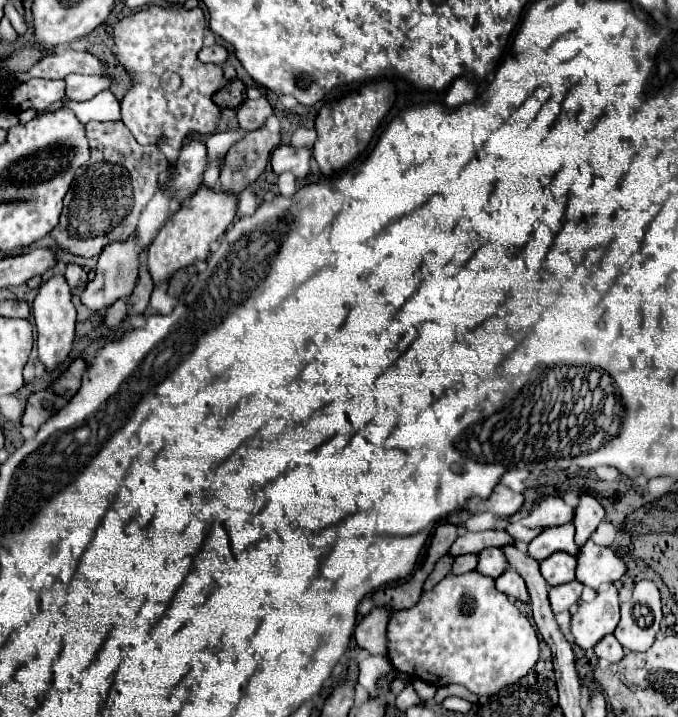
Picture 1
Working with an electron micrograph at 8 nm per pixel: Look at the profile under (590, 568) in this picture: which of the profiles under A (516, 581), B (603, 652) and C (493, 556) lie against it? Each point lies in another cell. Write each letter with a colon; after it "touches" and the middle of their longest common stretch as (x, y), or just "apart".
A: apart
B: apart
C: apart

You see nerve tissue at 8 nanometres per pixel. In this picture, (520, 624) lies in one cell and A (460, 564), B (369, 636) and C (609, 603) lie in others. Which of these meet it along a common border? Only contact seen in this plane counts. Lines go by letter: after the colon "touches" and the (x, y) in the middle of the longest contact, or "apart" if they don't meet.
A: touches (462, 573)
B: touches (386, 634)
C: apart

